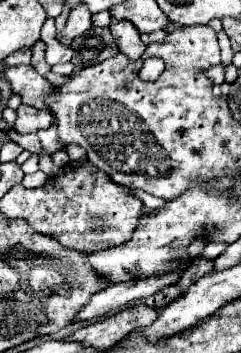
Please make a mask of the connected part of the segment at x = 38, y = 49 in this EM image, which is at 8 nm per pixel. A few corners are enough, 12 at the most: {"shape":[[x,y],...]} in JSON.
{"shape":[[36,41],[32,47],[32,67],[48,75],[52,67],[44,59],[46,45]]}

